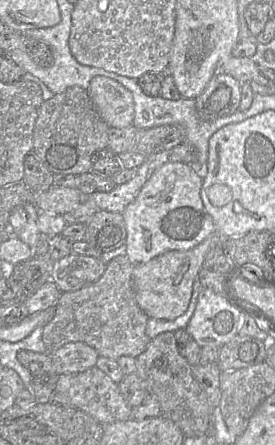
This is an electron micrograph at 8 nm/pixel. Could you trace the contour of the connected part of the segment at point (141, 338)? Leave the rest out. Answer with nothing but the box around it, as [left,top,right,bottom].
[43,256,151,360]

